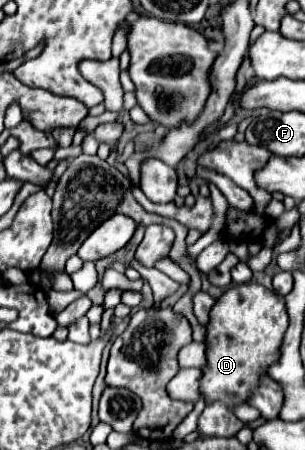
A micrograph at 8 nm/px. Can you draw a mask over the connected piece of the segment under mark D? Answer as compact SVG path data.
M242 283L242 285L234 285L230 289L224 291L222 297L216 299L212 311L210 311L210 319L206 325L206 365L202 367L202 377L200 377L200 395L206 399L206 403L210 401L222 401L224 405L228 405L228 409L234 409L238 405L244 405L250 401L250 397L254 395L256 387L260 385L262 377L266 377L266 369L270 369L270 365L278 363L280 347L282 347L282 337L288 329L288 313L286 313L286 303L282 297L278 297L272 289L266 289L264 285L258 283Z

